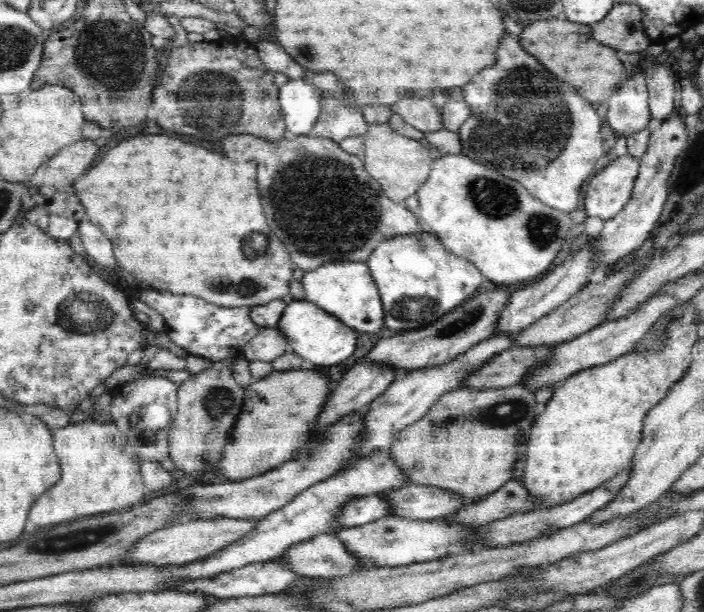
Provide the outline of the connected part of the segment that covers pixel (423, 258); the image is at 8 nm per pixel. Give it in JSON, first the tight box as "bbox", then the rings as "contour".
{"bbox":[368,232,486,332],"contour":[[[418,232],[418,234],[398,235],[390,237],[386,242],[378,244],[372,256],[368,257],[371,277],[379,288],[381,301],[385,310],[384,324],[390,330],[398,332],[408,330],[422,330],[442,318],[444,314],[452,312],[470,297],[476,295],[486,278],[465,258],[452,254],[441,241],[432,234]]]}

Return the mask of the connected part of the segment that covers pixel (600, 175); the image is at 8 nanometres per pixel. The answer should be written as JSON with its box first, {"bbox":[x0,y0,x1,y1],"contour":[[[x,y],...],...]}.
{"bbox":[584,155,641,219],"contour":[[[625,155],[604,165],[584,186],[584,210],[587,216],[613,219],[630,200],[641,157]]]}

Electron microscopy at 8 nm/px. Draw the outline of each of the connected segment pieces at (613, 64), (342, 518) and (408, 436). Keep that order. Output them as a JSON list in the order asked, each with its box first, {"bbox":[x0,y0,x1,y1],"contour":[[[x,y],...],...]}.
[{"bbox":[520,17,628,105],"contour":[[[563,17],[529,22],[520,35],[520,44],[530,54],[540,56],[538,60],[556,78],[578,86],[584,92],[584,98],[595,105],[610,99],[626,78],[628,65],[616,58],[615,50],[596,42],[588,25],[570,22]]]},{"bbox":[336,495,391,527],"contour":[[[380,495],[366,496],[353,499],[336,516],[338,527],[360,526],[380,518],[388,517],[391,514],[391,504]]]},{"bbox":[390,384,544,501],"contour":[[[522,384],[493,389],[462,387],[444,393],[418,422],[402,430],[390,448],[391,456],[410,482],[451,490],[476,501],[513,479],[519,441],[544,409],[536,401],[536,393]]]}]

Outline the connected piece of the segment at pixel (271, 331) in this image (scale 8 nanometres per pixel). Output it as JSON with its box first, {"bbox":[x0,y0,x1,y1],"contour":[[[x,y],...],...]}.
{"bbox":[241,328,292,362],"contour":[[[260,328],[258,334],[246,343],[242,349],[241,357],[250,361],[261,360],[272,362],[284,353],[292,353],[290,343],[286,337],[276,328]]]}

